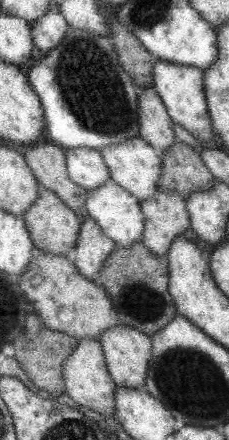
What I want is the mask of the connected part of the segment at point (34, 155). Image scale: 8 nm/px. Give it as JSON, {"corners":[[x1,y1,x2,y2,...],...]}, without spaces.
{"corners":[[51,144,26,147,21,154,40,183,40,187,57,194,74,211,84,212,88,193,69,177,65,149]]}

